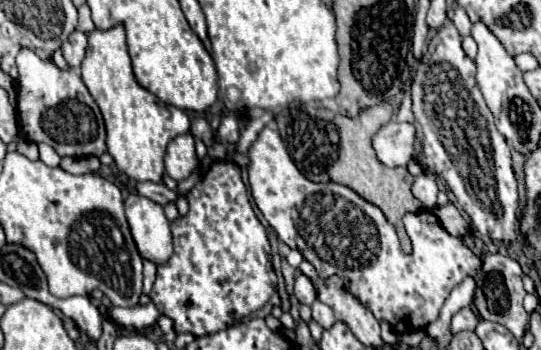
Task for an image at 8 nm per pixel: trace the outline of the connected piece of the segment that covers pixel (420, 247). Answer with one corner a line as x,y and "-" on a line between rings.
266,127
248,149
248,157
254,203
278,239
290,249
298,247
322,279
334,275
346,279
346,289
358,297
378,321
390,323
396,333
426,329
438,319
450,291
480,267
480,259
460,239
448,235
430,211
404,215
404,225
412,241
412,253
404,255
394,227
376,205
364,201
344,185
308,181
290,159
280,135
270,127

